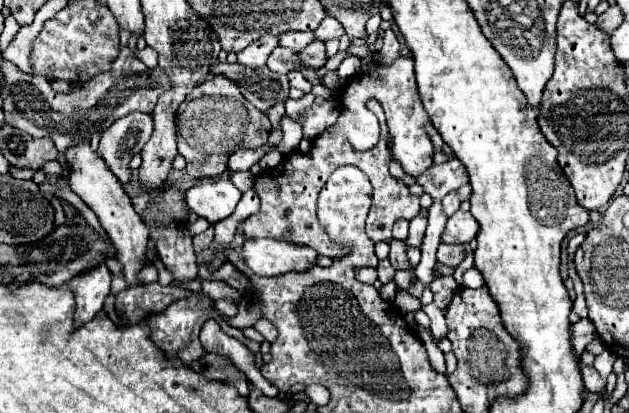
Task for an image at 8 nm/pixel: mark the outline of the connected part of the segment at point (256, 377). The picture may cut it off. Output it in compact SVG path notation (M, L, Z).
M210 319L204 323L202 331L200 331L200 343L206 351L210 353L220 353L220 355L226 355L232 359L232 363L236 367L240 367L240 371L244 371L248 375L248 381L260 389L264 395L268 397L277 397L279 390L275 385L272 385L270 381L266 381L262 377L262 373L256 369L254 365L254 355L248 351L248 347L244 343L240 343L238 339L234 337L228 337L226 333L222 333L220 325Z

